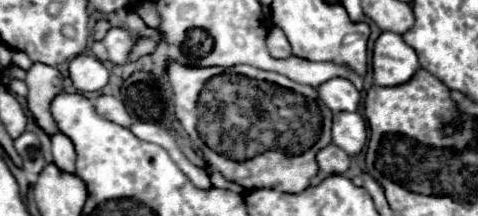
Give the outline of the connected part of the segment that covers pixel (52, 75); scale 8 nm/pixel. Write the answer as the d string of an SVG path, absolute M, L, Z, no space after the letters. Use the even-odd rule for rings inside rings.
M34 63L28 69L24 81L28 85L28 109L36 117L36 123L48 135L54 135L58 127L50 113L50 103L62 91L62 73L56 67Z

